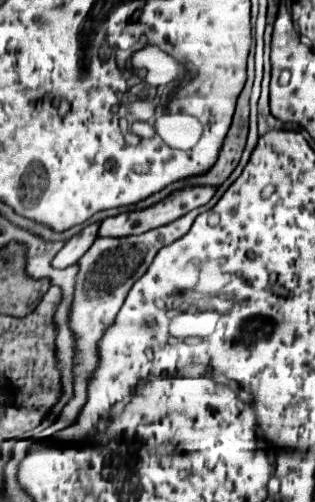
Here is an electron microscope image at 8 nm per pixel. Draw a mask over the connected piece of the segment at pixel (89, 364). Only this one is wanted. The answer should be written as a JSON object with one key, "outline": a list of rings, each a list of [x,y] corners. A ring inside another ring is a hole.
{"outline":[[[206,207],[194,209],[188,215],[156,227],[148,233],[136,235],[136,237],[122,237],[122,239],[100,239],[94,241],[94,245],[80,257],[78,261],[78,275],[76,275],[76,287],[74,287],[74,299],[72,307],[68,311],[70,317],[70,331],[76,339],[75,366],[74,366],[74,395],[60,411],[57,422],[72,425],[78,411],[86,403],[86,383],[90,373],[93,373],[98,365],[98,341],[102,338],[104,331],[112,325],[112,317],[120,311],[120,305],[124,303],[124,297],[128,295],[128,289],[134,285],[136,279],[140,279],[156,253],[166,247],[168,243],[174,243],[176,239],[184,237],[188,229],[192,227],[196,215],[200,215]],[[108,303],[112,303],[112,315],[108,317]]]}

